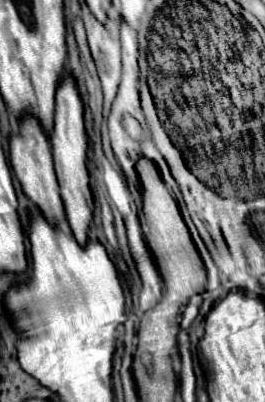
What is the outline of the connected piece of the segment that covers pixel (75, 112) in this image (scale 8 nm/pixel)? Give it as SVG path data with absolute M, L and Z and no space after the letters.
M68 75L62 79L58 93L56 93L56 113L54 113L54 133L50 135L52 155L54 155L54 167L56 177L60 183L60 197L64 201L66 217L72 227L74 239L80 247L86 247L86 243L92 237L92 213L94 213L94 201L88 185L88 169L86 169L86 133L84 133L84 109L82 99L78 95L78 89L74 85L74 79Z

